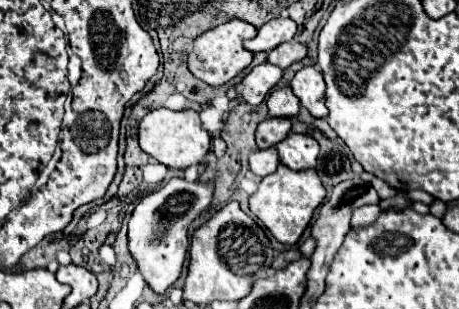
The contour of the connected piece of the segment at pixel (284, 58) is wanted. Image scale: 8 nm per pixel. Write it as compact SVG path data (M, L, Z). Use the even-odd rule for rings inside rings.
M293 40L293 42L283 42L275 50L271 50L269 56L267 56L267 62L275 64L275 66L281 66L285 70L287 66L303 60L305 56L307 56L307 44L301 44L301 42Z

